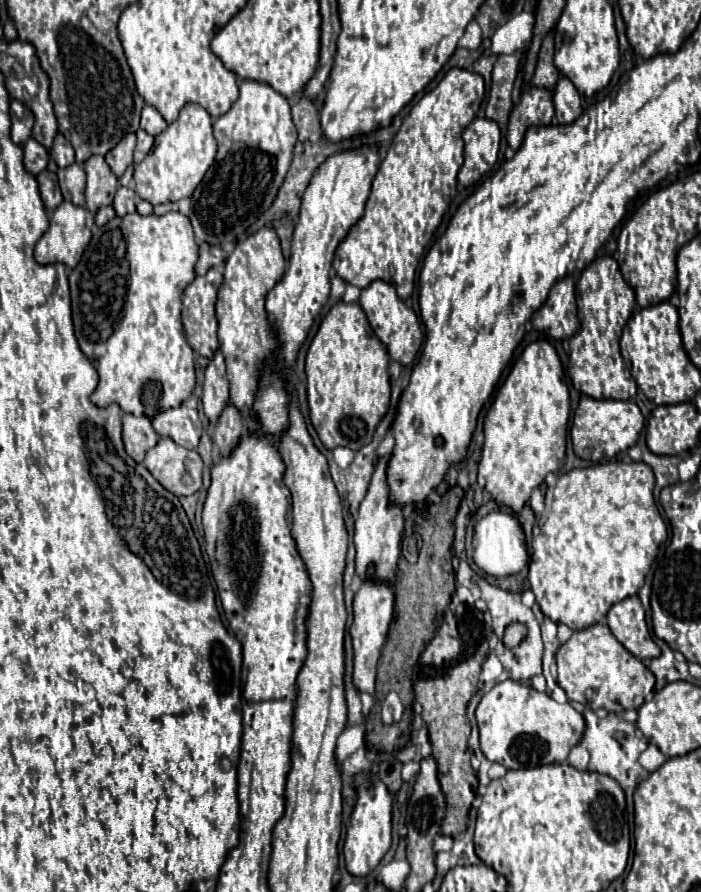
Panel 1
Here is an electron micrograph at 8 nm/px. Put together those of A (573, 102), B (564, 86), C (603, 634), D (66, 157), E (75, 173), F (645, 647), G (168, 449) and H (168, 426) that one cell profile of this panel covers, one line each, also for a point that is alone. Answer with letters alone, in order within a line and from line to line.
A B
C
D
E
F
G
H

